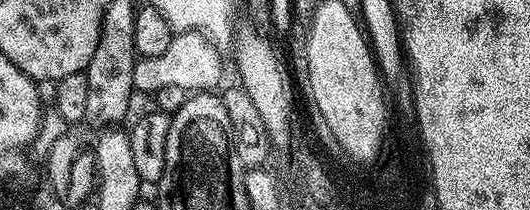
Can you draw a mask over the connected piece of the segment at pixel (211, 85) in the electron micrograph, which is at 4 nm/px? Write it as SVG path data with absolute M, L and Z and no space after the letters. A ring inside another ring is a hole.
M175 32L172 35L169 47L161 54L156 54L153 58L136 59L135 69L133 70L133 86L136 92L167 92L171 88L188 88L188 93L211 92L220 87L219 79L223 76L223 62L219 58L220 49L216 48L206 36L200 32Z

